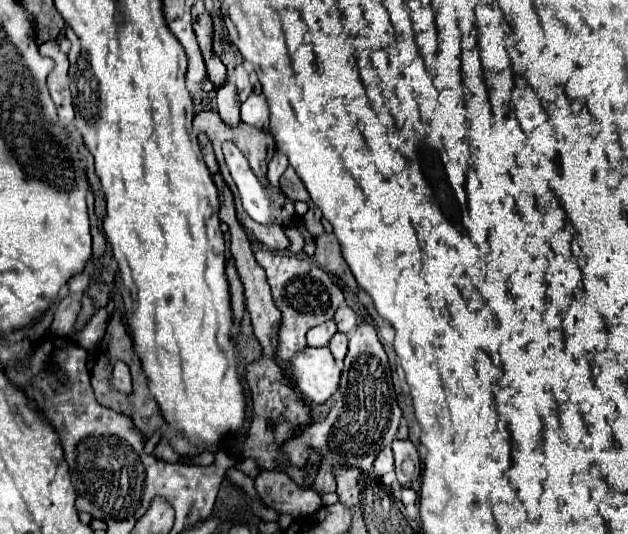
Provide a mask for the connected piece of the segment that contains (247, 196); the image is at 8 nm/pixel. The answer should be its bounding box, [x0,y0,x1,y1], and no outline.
[222,142,294,226]

